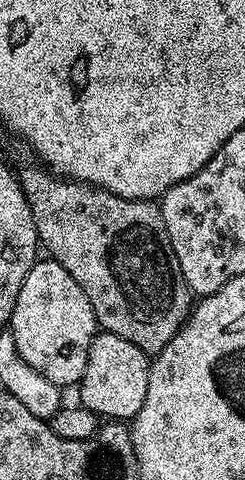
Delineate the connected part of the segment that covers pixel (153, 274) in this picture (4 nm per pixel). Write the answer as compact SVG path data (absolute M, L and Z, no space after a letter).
M32 162L23 164L21 171L19 167L19 182L27 201L31 205L31 217L35 217L37 241L43 248L44 254L59 265L63 265L63 269L67 269L67 273L71 273L71 277L75 277L75 281L79 281L79 289L83 289L83 293L87 293L87 301L91 301L91 309L95 309L97 325L101 331L115 333L115 337L123 337L123 341L131 341L131 345L139 345L139 349L143 349L146 355L157 356L177 336L177 330L185 324L191 310L191 302L189 303L191 292L187 281L183 277L183 269L179 269L179 257L175 257L175 249L171 249L171 237L167 237L167 225L161 216L160 206L152 199L119 197L101 187L93 187L89 183L79 183L76 179L54 175L40 162Z

